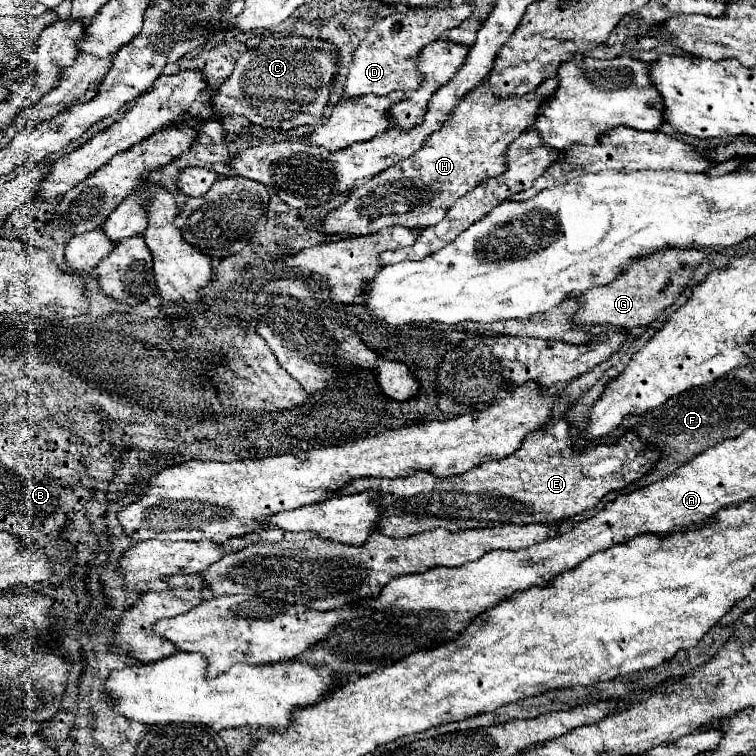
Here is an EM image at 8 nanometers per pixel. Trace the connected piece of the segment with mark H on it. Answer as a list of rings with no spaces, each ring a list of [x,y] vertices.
[[[557,77],[543,81],[533,93],[525,97],[493,97],[493,91],[481,83],[467,97],[463,97],[455,113],[443,127],[427,137],[423,147],[409,159],[377,173],[367,183],[353,189],[349,201],[329,213],[323,221],[327,235],[371,235],[385,227],[429,227],[443,221],[447,209],[485,177],[505,173],[505,149],[533,125],[541,101],[553,95]]]

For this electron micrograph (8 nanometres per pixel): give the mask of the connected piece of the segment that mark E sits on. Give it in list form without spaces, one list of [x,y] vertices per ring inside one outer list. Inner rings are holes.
[[[565,419],[555,421],[555,425],[547,425],[537,433],[529,433],[525,437],[521,449],[505,459],[483,463],[463,475],[439,479],[431,473],[417,473],[403,479],[357,479],[345,489],[337,493],[357,493],[365,489],[377,489],[383,493],[381,499],[381,519],[379,531],[387,537],[411,537],[413,533],[423,533],[429,529],[443,527],[451,533],[461,529],[477,529],[477,527],[493,527],[505,523],[557,523],[563,519],[571,519],[585,509],[593,509],[603,495],[609,491],[621,491],[631,483],[643,479],[661,459],[661,451],[657,445],[643,443],[637,433],[627,431],[613,445],[593,445],[587,449],[577,449],[569,437],[569,423]]]

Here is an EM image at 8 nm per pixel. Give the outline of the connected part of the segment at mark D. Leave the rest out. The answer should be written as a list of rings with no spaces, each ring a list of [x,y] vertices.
[[[463,3],[459,7],[451,5],[429,5],[429,7],[407,7],[405,13],[391,13],[387,19],[375,21],[373,27],[367,31],[365,39],[357,47],[349,77],[345,81],[345,95],[343,97],[357,97],[357,95],[387,95],[391,91],[413,91],[421,85],[421,71],[417,69],[419,51],[439,39],[443,31],[449,31],[461,21],[465,21],[473,11],[471,3]]]

